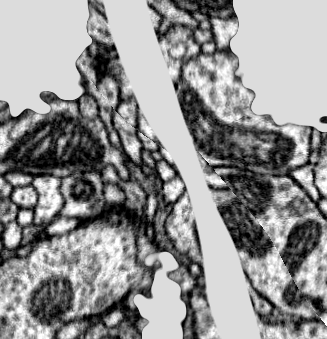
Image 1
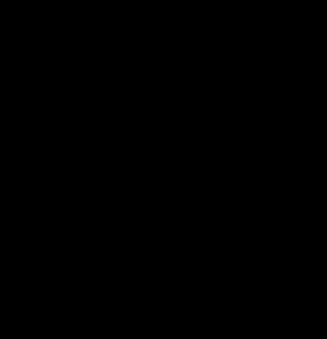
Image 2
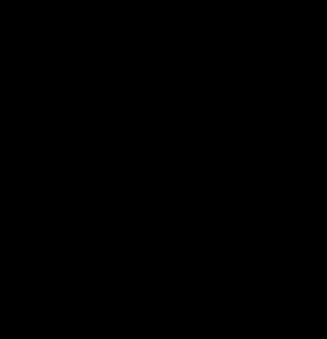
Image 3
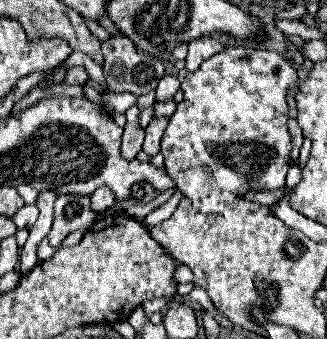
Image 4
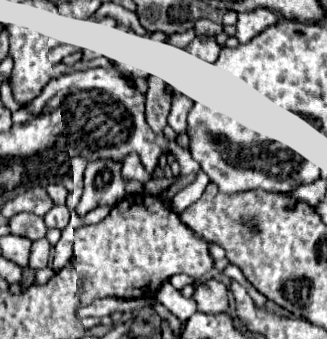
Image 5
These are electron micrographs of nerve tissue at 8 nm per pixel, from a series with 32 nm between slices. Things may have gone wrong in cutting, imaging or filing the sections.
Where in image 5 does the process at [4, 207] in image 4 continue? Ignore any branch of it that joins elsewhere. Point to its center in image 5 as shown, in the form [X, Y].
[36, 201]

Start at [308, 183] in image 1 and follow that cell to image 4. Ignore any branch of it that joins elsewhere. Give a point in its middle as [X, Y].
[268, 198]

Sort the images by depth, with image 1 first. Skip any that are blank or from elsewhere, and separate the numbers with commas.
1, 5, 4

